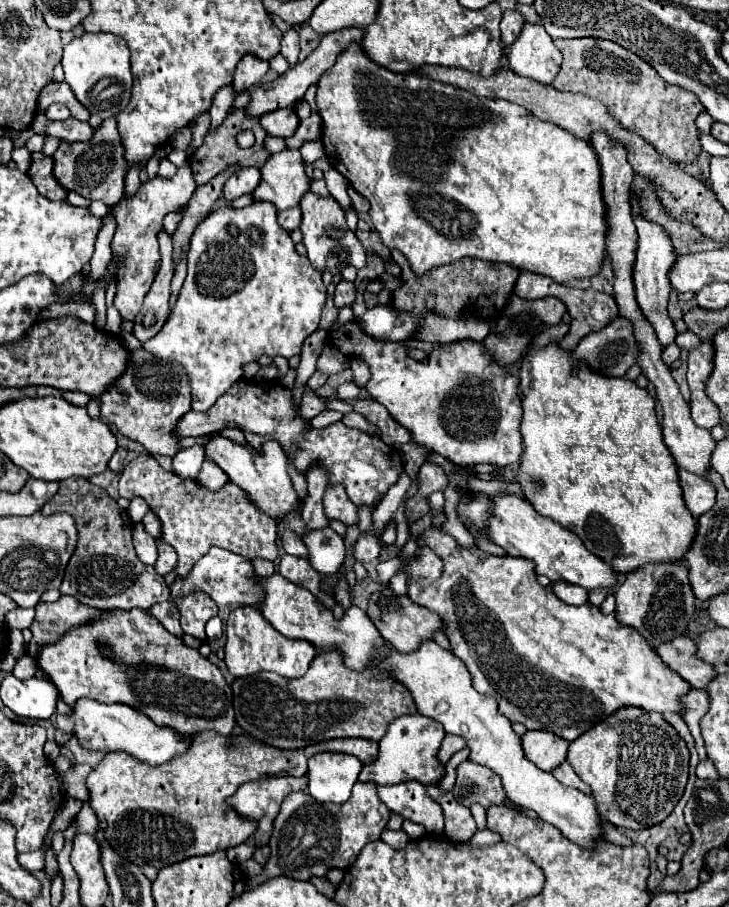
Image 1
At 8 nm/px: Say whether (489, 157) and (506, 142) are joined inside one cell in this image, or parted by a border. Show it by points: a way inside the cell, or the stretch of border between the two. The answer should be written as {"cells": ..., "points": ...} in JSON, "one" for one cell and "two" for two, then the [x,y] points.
{"cells":"one","points":[[498,151]]}

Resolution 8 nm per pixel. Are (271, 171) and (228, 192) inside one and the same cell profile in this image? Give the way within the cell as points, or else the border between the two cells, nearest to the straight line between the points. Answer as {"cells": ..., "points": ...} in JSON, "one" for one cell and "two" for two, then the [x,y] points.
{"cells":"two","points":[[252,194],[253,191],[257,188],[257,185],[259,185],[259,181],[261,178],[261,172],[259,171],[259,168]]}

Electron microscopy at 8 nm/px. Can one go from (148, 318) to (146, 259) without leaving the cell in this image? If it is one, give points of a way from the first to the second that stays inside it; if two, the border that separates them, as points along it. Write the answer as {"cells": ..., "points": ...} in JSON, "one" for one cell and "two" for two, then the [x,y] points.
{"cells":"two","points":[[133,323],[143,306],[144,298],[147,296],[159,268],[160,251],[157,235],[159,231],[163,230]]}

